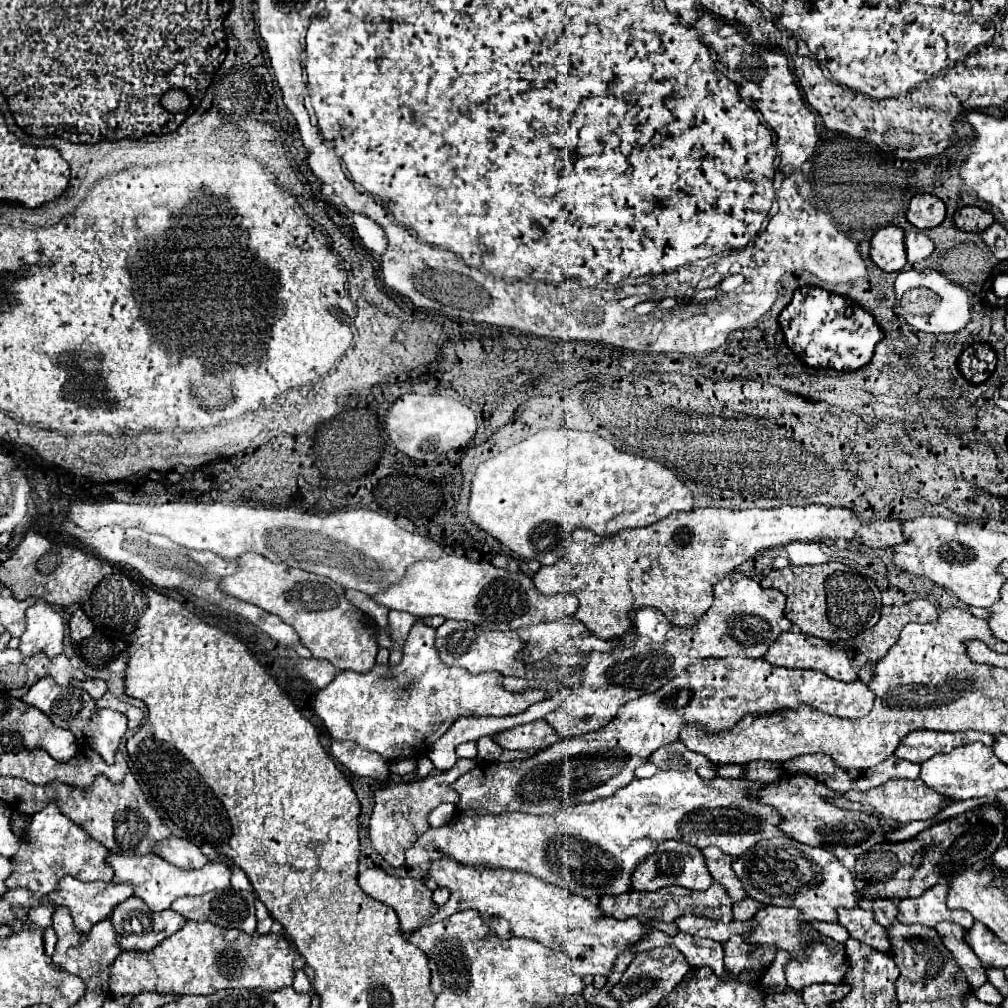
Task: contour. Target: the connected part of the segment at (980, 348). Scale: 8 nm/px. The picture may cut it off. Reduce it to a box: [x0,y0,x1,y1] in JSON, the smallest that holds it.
[958,342,996,384]

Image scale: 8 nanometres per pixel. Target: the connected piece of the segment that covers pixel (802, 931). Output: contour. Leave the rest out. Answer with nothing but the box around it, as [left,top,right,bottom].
[748,906,848,990]

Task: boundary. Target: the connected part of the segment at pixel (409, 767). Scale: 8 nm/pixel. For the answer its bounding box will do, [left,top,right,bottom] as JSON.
[390,758,416,774]

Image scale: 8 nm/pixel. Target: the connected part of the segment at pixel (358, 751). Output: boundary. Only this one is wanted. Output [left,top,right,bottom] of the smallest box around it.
[332,742,388,782]

